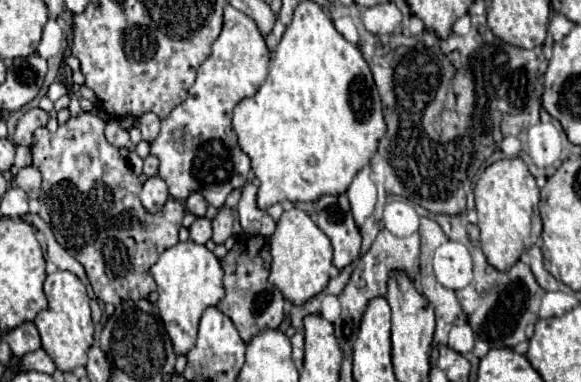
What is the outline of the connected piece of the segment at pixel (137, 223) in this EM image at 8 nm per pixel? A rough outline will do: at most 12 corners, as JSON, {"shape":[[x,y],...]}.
{"shape":[[105,122],[33,134],[39,216],[117,306],[157,288],[185,206],[157,214]]}

